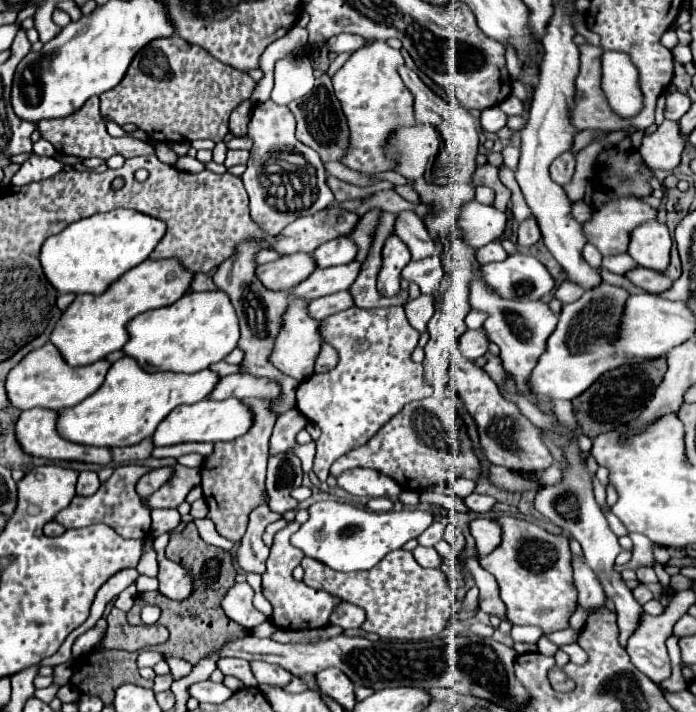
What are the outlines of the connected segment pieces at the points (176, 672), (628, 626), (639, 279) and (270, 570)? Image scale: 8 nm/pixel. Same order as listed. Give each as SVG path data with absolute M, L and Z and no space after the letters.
M172 657L172 659L168 659L168 665L170 665L170 675L172 675L174 681L190 675L190 671L192 671L192 665L188 661L184 661L184 659Z
M576 441L570 443L568 451L566 451L566 461L568 461L568 469L564 471L564 479L556 485L546 485L538 491L536 495L536 509L546 515L554 525L558 525L560 529L568 531L584 549L584 559L586 565L598 575L598 581L602 583L604 595L608 599L614 601L616 613L618 613L618 627L620 627L620 643L622 647L626 647L628 637L634 633L634 629L638 627L638 617L642 615L642 607L640 603L632 597L632 591L626 587L626 583L622 581L620 573L614 569L614 559L618 557L618 553L622 551L622 547L618 545L618 537L614 535L614 531L610 529L604 513L600 511L600 507L594 501L594 493L592 493L592 477L586 469L586 465L580 461L580 449L576 447Z
M634 267L632 271L626 271L626 279L630 279L636 287L648 293L660 293L672 285L672 281L666 275L660 275L652 269L642 269L642 267Z
M294 519L294 521L288 521L288 525L274 535L274 545L270 547L270 557L266 561L266 573L262 575L262 595L272 605L270 621L278 629L320 629L320 627L328 625L328 617L330 617L334 605L338 603L338 599L326 591L316 591L316 589L308 587L306 583L296 581L292 577L294 567L298 567L304 557L302 551L298 551L290 543L290 535L294 531L298 531L298 527L300 527L300 523Z

